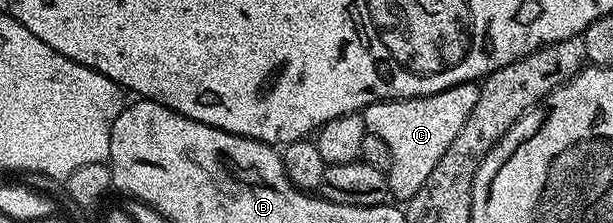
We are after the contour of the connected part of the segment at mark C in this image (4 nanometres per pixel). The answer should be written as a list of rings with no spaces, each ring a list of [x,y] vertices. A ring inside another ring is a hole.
[[[473,81],[453,85],[427,97],[405,97],[399,101],[377,101],[361,110],[366,131],[384,139],[392,151],[392,167],[388,174],[390,192],[399,202],[405,203],[424,187],[424,179],[432,175],[432,167],[440,163],[440,155],[452,147],[452,139],[460,135],[472,107],[476,107],[479,86]]]

